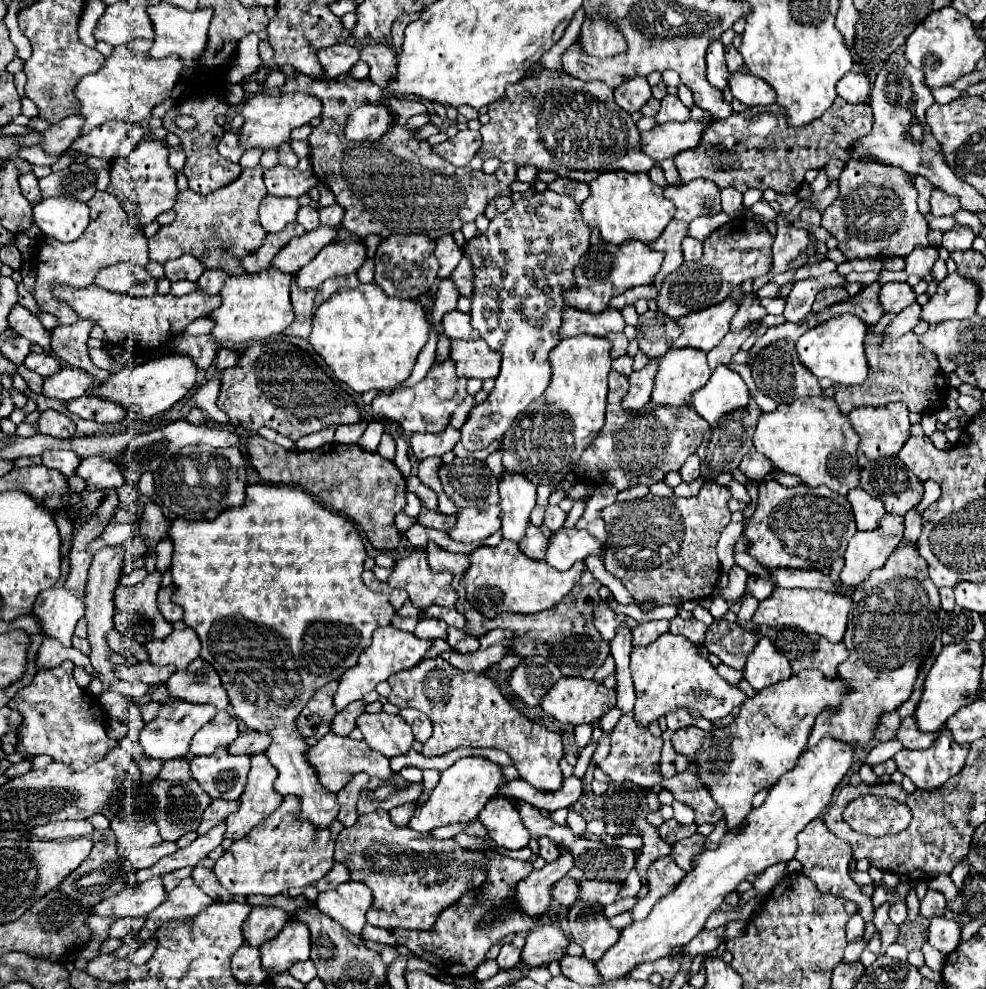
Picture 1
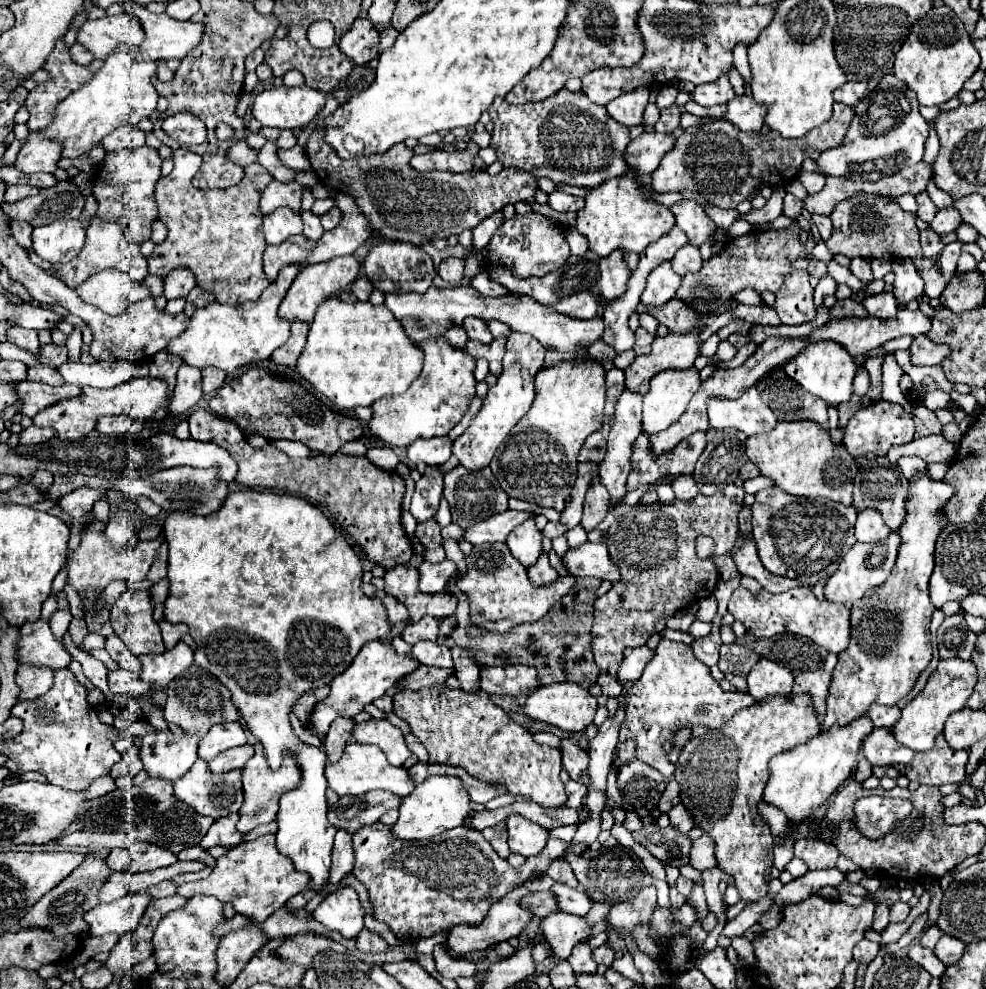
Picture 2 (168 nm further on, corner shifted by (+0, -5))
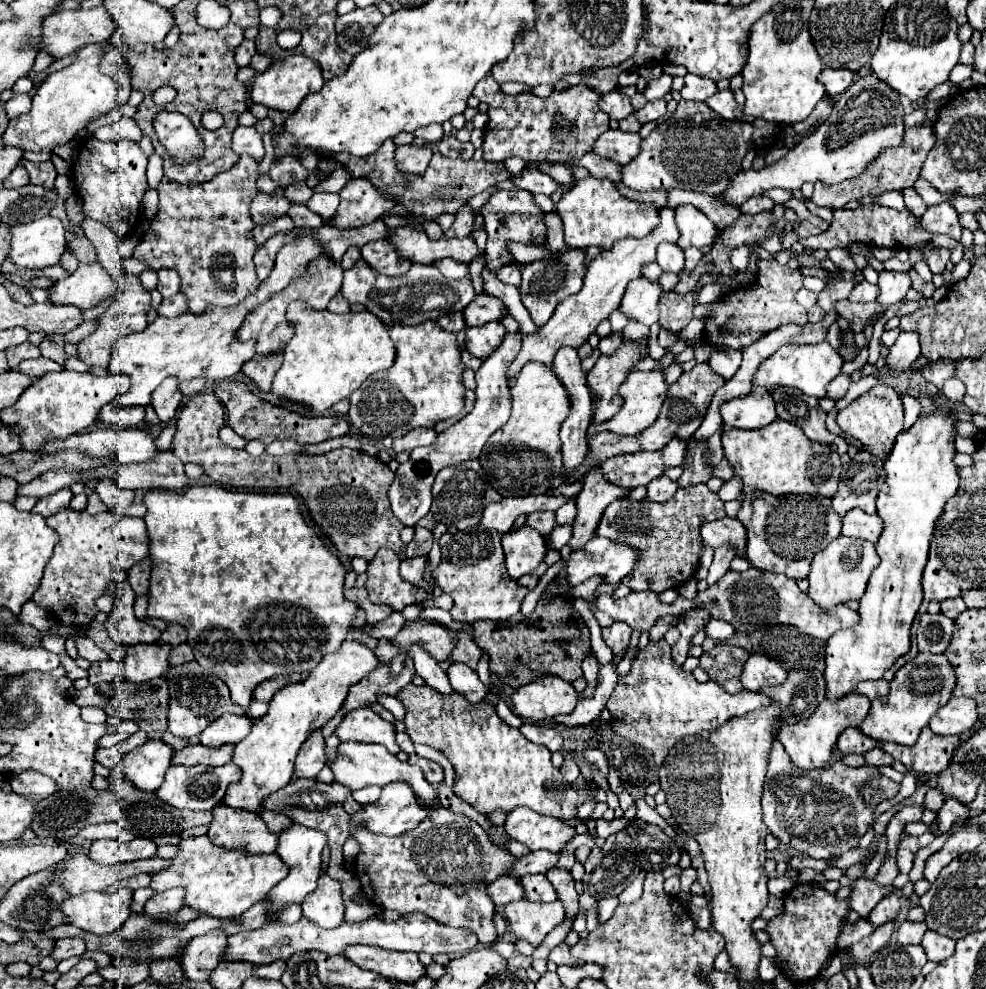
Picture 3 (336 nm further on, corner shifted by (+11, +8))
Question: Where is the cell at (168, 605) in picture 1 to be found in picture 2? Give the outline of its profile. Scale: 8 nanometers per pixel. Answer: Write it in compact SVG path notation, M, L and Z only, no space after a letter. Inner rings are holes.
M163 620L159 626L161 626L161 632L163 632L163 640L165 640L165 648L167 650L173 648L187 634L187 630L181 630L181 624L179 626L171 626L167 620Z

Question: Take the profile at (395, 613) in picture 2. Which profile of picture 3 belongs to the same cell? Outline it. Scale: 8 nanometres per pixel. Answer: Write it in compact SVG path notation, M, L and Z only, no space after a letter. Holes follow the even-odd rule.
M358 597L358 605L360 605L360 609L366 611L366 623L368 623L368 625L378 623L378 621L386 619L386 617L392 613L392 607L390 607L390 605L372 603L372 601L368 601L368 599L360 599L360 597Z

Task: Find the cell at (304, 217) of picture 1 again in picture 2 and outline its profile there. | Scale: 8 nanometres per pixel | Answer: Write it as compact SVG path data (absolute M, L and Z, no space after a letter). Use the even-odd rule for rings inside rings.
M305 210L305 212L301 212L301 218L303 218L303 236L313 240L313 242L317 242L325 232L321 222L319 222L319 216L315 216L313 212Z

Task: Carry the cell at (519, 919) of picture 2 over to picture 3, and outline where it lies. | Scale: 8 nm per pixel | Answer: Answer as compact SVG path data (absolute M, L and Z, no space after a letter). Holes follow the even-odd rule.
M408 913L392 923L372 917L364 923L356 923L356 925L342 923L340 927L334 927L334 929L322 929L314 925L312 921L308 921L306 917L302 917L294 925L282 925L276 921L272 925L270 921L266 927L230 935L228 951L224 959L226 961L250 961L254 965L262 965L262 963L272 963L276 959L286 961L286 957L292 957L292 953L300 953L308 949L324 951L328 955L338 955L338 953L344 953L344 949L350 945L370 945L370 947L382 947L382 949L392 949L392 951L414 951L414 953L424 951L428 955L446 953L450 957L458 957L458 955L468 953L478 944L476 935L470 929L466 927L450 929L450 925L440 925L438 921L432 921L430 917L426 917L424 913Z

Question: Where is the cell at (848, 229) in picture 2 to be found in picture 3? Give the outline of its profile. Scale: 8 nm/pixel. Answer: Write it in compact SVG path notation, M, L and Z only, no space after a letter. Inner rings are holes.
M868 205L868 207L860 207L854 211L848 209L836 209L834 217L830 221L830 227L826 233L820 235L810 235L806 239L802 239L802 243L806 247L812 249L834 249L834 247L848 247L850 243L866 243L866 245L876 245L876 247L894 247L894 249L910 249L912 245L920 243L920 241L930 241L932 233L924 231L916 217L906 213L906 211L896 211L890 207L882 207L882 205Z

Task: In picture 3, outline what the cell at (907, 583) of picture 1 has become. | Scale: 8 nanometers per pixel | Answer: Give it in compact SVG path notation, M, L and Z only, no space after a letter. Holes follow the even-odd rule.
M936 409L930 415L924 415L916 421L916 425L896 437L896 443L884 461L886 469L886 481L878 493L876 507L878 515L884 521L884 531L876 543L876 551L880 555L880 565L874 569L866 593L860 599L858 615L860 621L844 631L836 631L826 641L826 699L838 701L852 693L860 681L878 681L882 679L884 671L888 671L898 657L910 651L910 629L912 621L918 613L918 607L922 603L922 585L920 577L924 571L924 565L928 561L928 547L934 533L934 525L938 517L942 515L942 509L946 501L956 495L958 491L958 473L956 465L952 463L956 449L954 449L954 419L950 415L950 409Z

